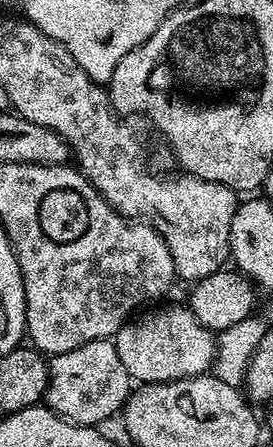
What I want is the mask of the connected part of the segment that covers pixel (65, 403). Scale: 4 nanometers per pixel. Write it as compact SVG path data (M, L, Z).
M103 338L82 344L82 348L62 352L49 361L48 390L44 393L43 401L69 422L99 427L100 422L121 413L133 389L134 379L129 376L126 364L122 364L115 341Z

